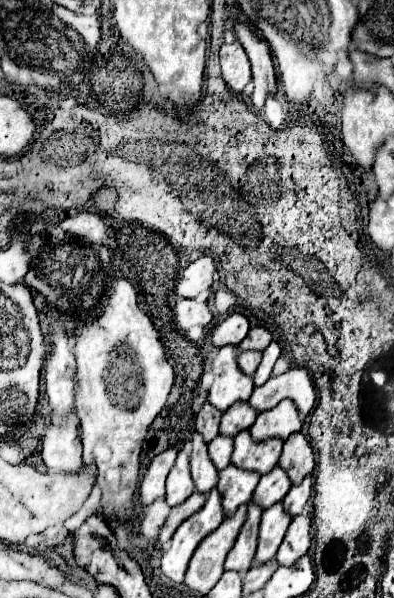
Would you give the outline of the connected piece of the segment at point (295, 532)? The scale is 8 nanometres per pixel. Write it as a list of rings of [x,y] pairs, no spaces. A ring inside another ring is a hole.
[[[300,514],[294,518],[276,554],[276,560],[280,562],[280,566],[294,566],[294,562],[298,562],[298,558],[302,558],[308,552],[310,524],[312,524],[310,514]]]

